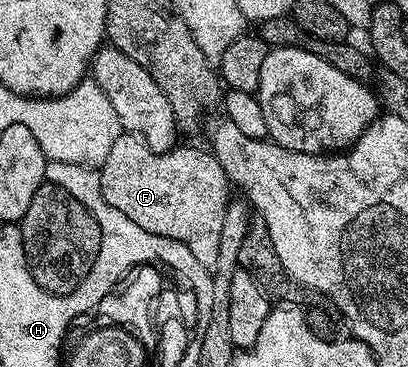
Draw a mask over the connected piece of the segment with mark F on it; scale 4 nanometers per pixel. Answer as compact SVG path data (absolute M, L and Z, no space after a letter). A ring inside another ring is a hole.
M124 131L98 175L105 203L117 207L145 231L185 243L196 266L211 271L220 250L229 182L215 154L203 149L176 147L168 153L155 153L134 133Z

